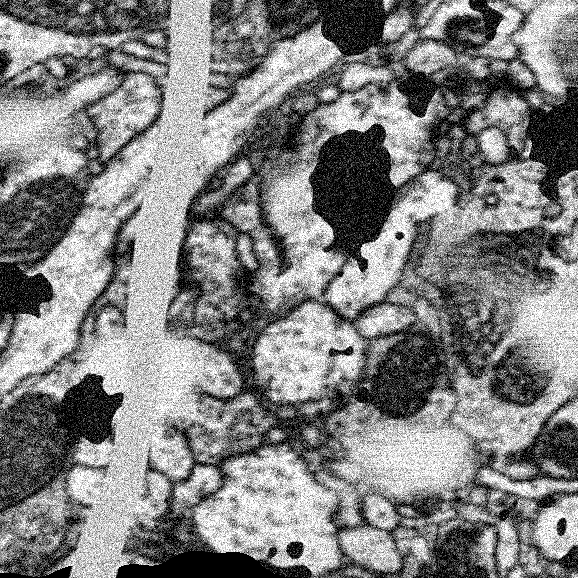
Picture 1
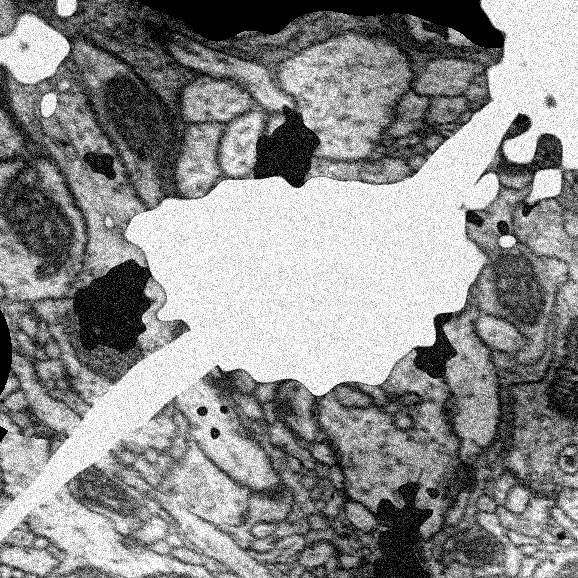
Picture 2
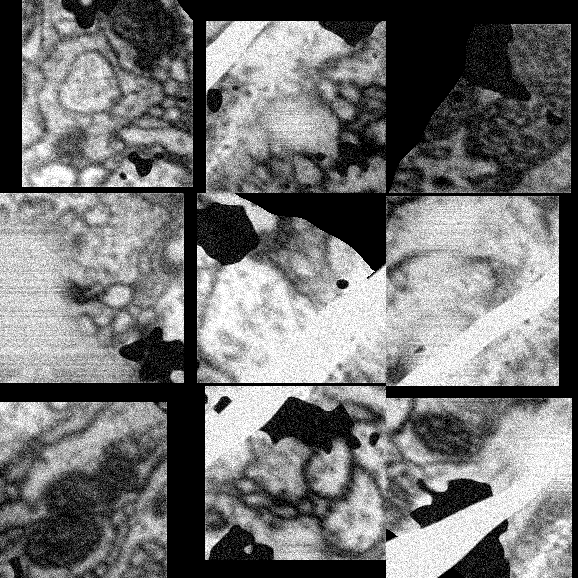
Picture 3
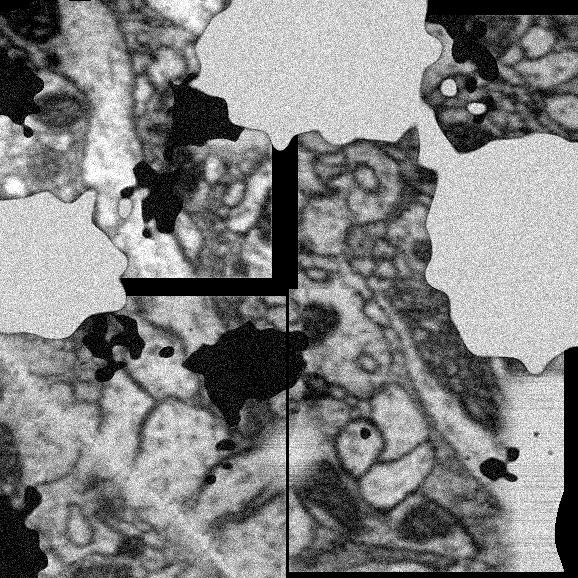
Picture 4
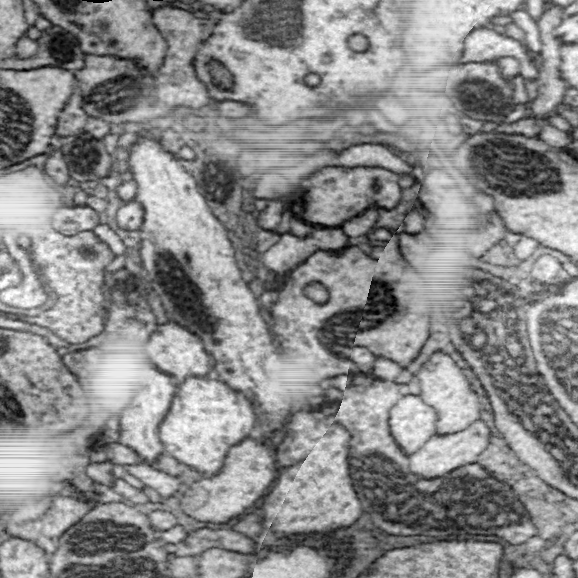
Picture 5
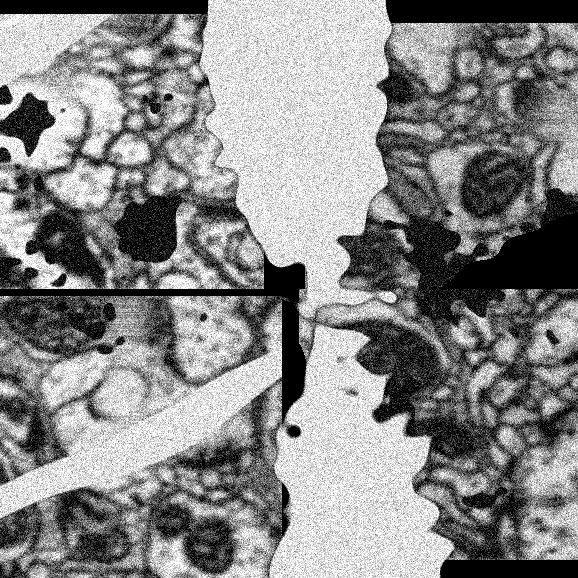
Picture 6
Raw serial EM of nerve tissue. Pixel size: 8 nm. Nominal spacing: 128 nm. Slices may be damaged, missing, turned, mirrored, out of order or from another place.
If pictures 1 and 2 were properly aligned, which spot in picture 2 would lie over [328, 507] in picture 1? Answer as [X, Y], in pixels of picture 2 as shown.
[413, 102]

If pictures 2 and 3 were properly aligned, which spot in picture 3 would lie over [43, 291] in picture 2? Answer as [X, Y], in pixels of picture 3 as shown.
[149, 525]

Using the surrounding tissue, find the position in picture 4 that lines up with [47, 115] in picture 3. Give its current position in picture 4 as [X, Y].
[62, 480]

